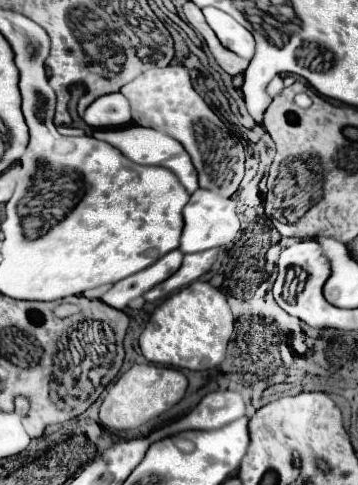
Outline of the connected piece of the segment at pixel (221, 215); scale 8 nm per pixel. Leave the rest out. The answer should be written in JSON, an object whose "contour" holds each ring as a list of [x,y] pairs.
{"contour":[[[197,190],[195,194],[191,194],[191,200],[183,208],[183,220],[185,220],[185,226],[181,234],[181,246],[179,246],[183,254],[193,254],[193,252],[203,252],[209,248],[225,246],[237,240],[241,230],[235,200],[223,198],[211,190]]]}

